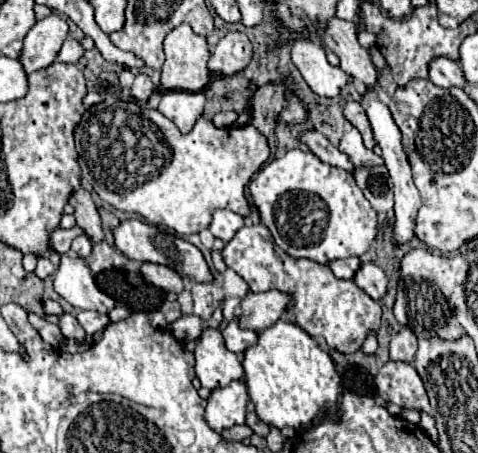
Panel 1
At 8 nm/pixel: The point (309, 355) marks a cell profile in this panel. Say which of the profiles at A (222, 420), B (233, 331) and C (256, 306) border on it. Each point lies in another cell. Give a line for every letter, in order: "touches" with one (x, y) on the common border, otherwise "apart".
A: touches (247, 390)
B: touches (251, 345)
C: touches (271, 325)

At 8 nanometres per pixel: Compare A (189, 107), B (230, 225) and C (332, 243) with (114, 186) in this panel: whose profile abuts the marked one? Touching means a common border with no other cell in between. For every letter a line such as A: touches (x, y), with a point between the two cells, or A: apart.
A: touches (175, 123)
B: touches (229, 210)
C: touches (256, 173)

